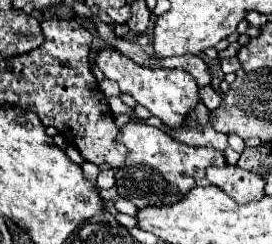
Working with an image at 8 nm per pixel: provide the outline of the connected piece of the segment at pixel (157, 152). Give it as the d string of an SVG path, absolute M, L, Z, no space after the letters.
M130 121L124 129L120 129L118 141L128 147L126 163L116 169L116 187L120 197L130 199L136 207L160 207L178 203L190 189L196 187L196 175L204 177L208 165L224 167L226 159L222 151L212 147L190 147L180 143L160 131L158 127L142 125Z

